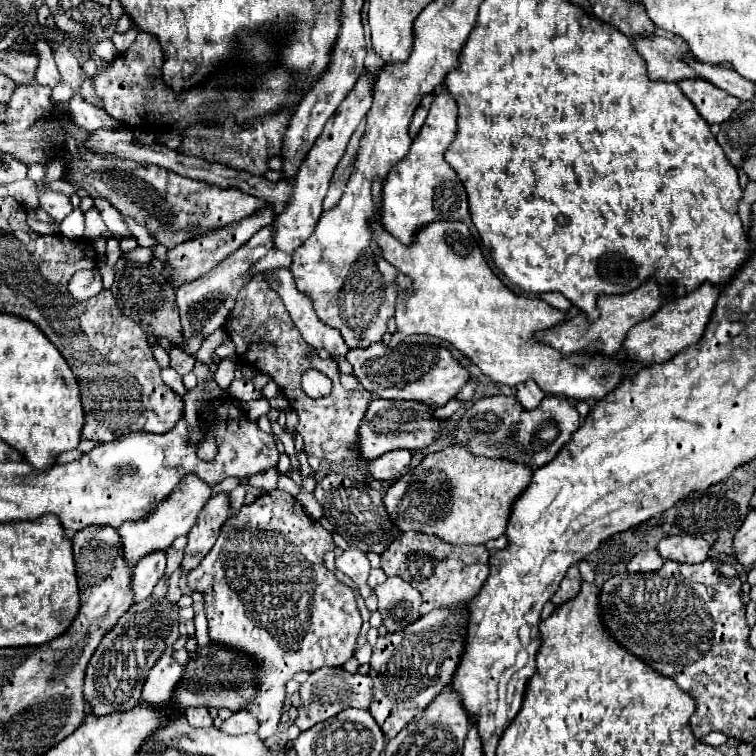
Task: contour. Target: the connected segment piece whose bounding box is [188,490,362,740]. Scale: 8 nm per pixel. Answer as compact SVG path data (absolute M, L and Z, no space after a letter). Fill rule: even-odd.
M272 490L258 496L252 504L244 504L236 516L228 518L212 550L204 556L200 566L188 572L188 586L204 596L210 638L246 652L260 662L260 672L256 676L258 696L246 706L246 710L260 720L258 736L262 740L278 730L284 712L286 682L296 672L318 670L322 666L342 666L352 658L362 616L352 588L338 582L334 572L324 566L322 556L332 548L334 542L330 532L316 520L308 518L294 496Z

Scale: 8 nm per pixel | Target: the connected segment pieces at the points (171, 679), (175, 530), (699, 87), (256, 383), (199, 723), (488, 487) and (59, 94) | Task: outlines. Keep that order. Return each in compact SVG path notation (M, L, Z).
M166 650L146 678L146 684L142 690L142 702L154 704L154 706L166 704L172 696L174 686L180 682L180 678L182 678L182 666L174 660L172 650Z
M184 476L182 482L176 486L176 490L172 492L172 496L164 500L160 506L156 506L146 518L142 518L140 522L124 522L118 528L126 560L130 564L136 564L146 552L166 550L174 542L174 538L188 534L188 530L192 530L192 526L196 524L196 518L204 508L204 504L210 500L210 496L212 486L208 486L204 480L196 480L194 476Z
M682 80L678 86L708 124L722 124L740 106L738 98L712 86L708 80Z
M258 374L256 380L246 380L246 378L234 380L234 382L230 384L230 390L228 390L228 392L230 392L234 398L238 398L238 400L248 402L248 400L254 400L254 398L258 398L258 396L262 394L262 388L264 388L264 384L266 384L268 380L270 380L270 378L265 374Z
M188 708L186 716L188 716L188 724L192 728L208 728L208 726L212 726L212 718L210 718L206 708Z
M464 446L428 454L414 470L396 480L384 496L392 522L402 530L436 534L450 544L484 544L506 532L512 504L532 480L532 468L520 462L474 456Z
M60 82L57 86L52 89L51 100L54 103L68 102L71 97L71 88L63 82Z

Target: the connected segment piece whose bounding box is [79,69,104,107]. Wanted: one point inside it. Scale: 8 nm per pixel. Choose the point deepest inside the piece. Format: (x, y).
(87, 91)

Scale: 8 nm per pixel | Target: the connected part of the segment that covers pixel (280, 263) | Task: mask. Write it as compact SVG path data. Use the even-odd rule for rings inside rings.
M270 250L252 270L250 270L250 274L254 276L254 274L258 274L258 272L262 272L262 270L266 270L266 268L290 268L290 262L292 262L292 258L290 258L290 254L284 254L282 250L278 252L278 250Z

